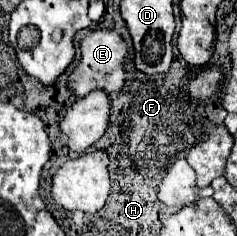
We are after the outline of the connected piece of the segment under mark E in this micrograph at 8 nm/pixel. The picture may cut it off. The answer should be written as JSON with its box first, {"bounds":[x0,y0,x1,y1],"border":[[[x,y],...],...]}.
{"bounds":[68,28,128,98],"border":[[[98,28],[98,30],[92,30],[88,36],[82,38],[80,52],[82,52],[80,64],[74,68],[74,72],[68,78],[68,88],[78,98],[90,94],[94,88],[100,88],[100,90],[104,90],[108,94],[122,90],[124,80],[126,80],[124,60],[128,56],[128,50],[126,50],[124,38],[114,28]]]}

